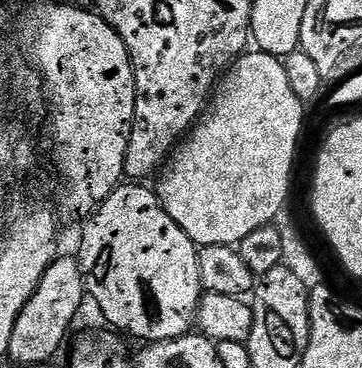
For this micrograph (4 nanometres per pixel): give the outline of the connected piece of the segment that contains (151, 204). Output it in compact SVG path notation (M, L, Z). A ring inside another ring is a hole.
M123 184L89 215L82 239L78 242L76 259L81 266L85 293L89 301L98 305L98 310L118 330L143 338L143 343L176 340L195 329L198 305L203 296L200 280L199 247L168 216L162 202L153 189L146 184Z

